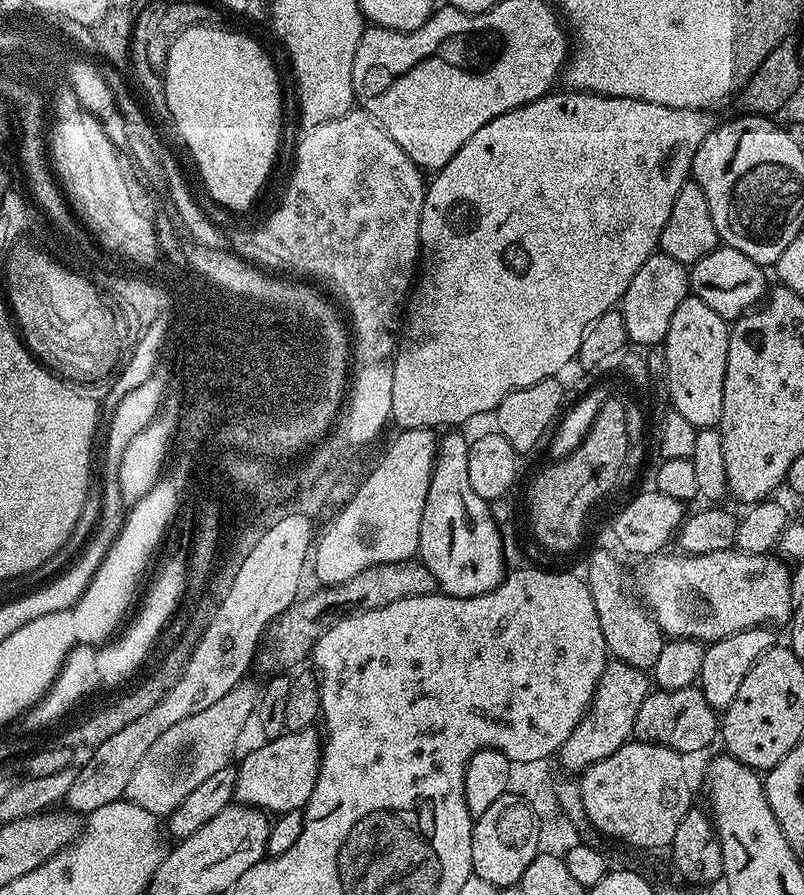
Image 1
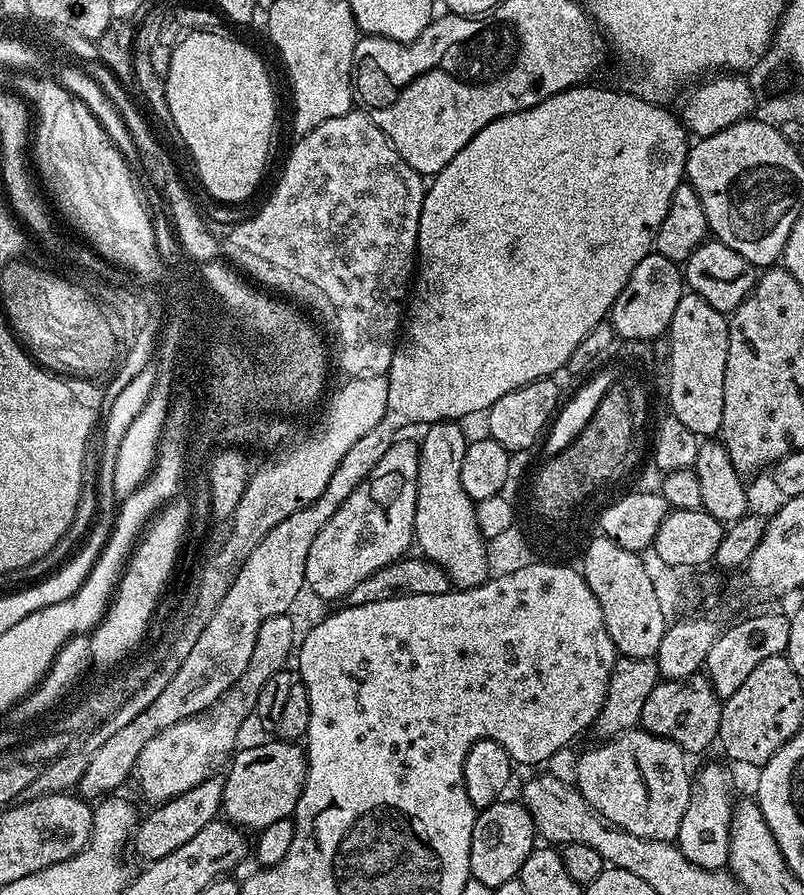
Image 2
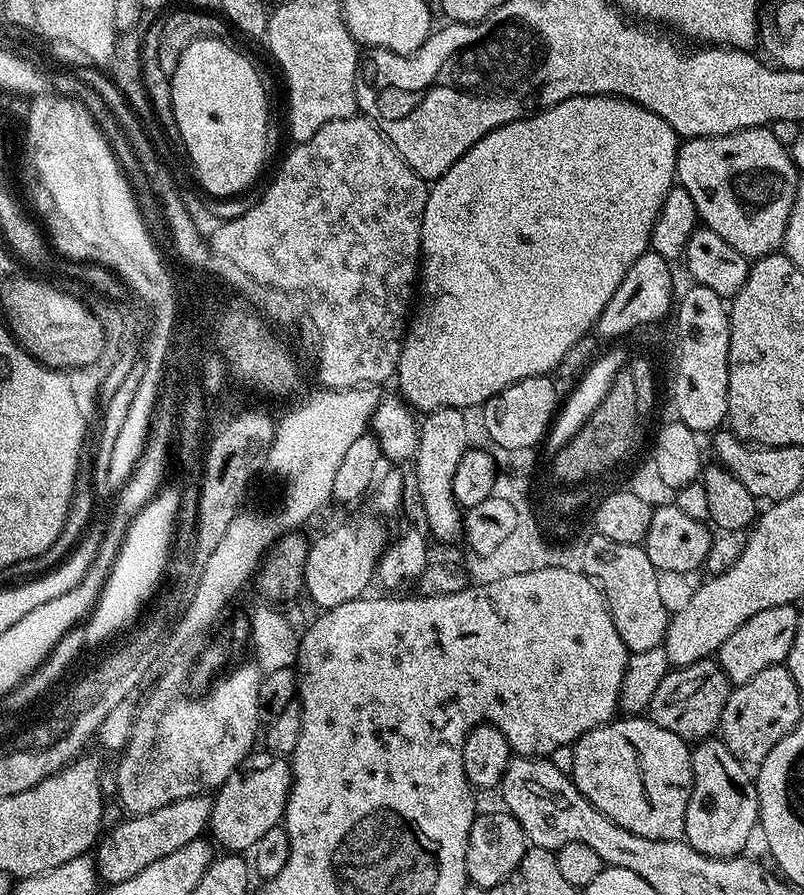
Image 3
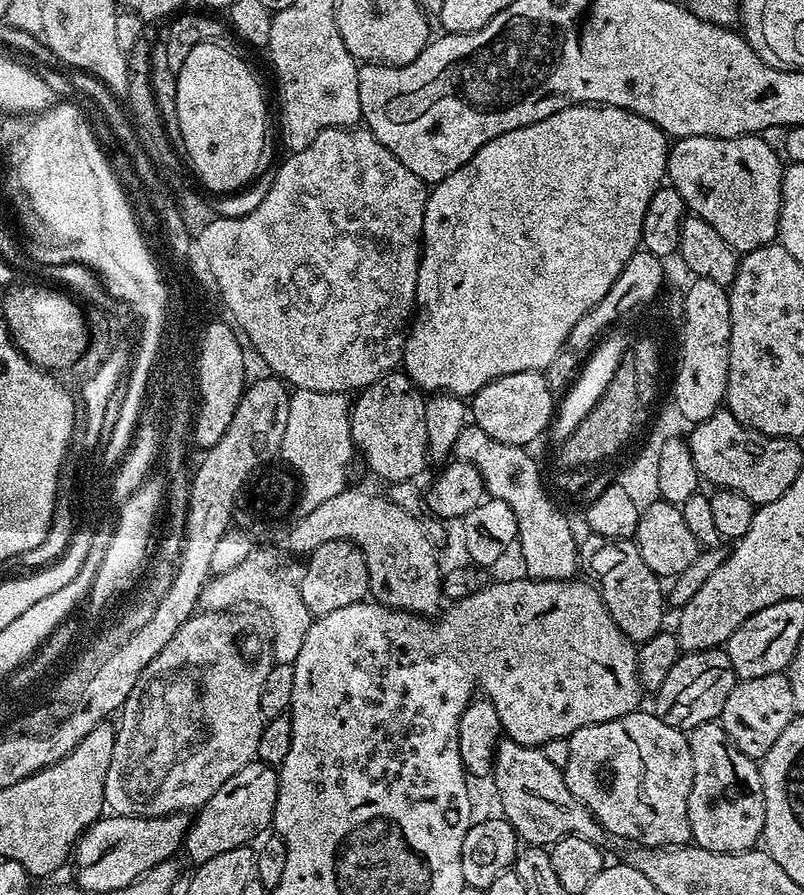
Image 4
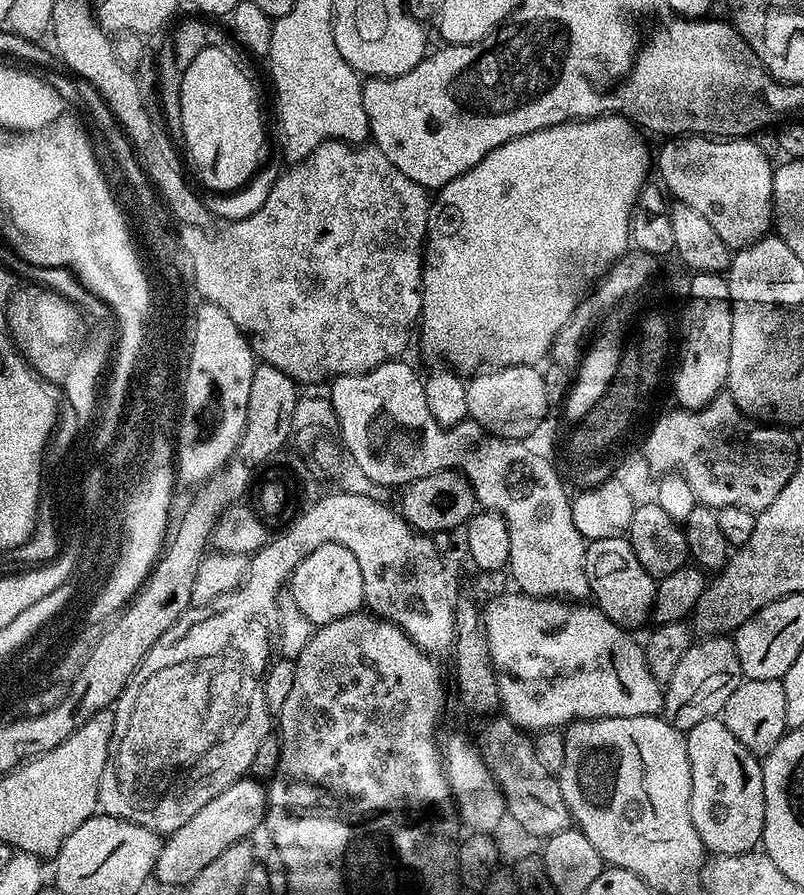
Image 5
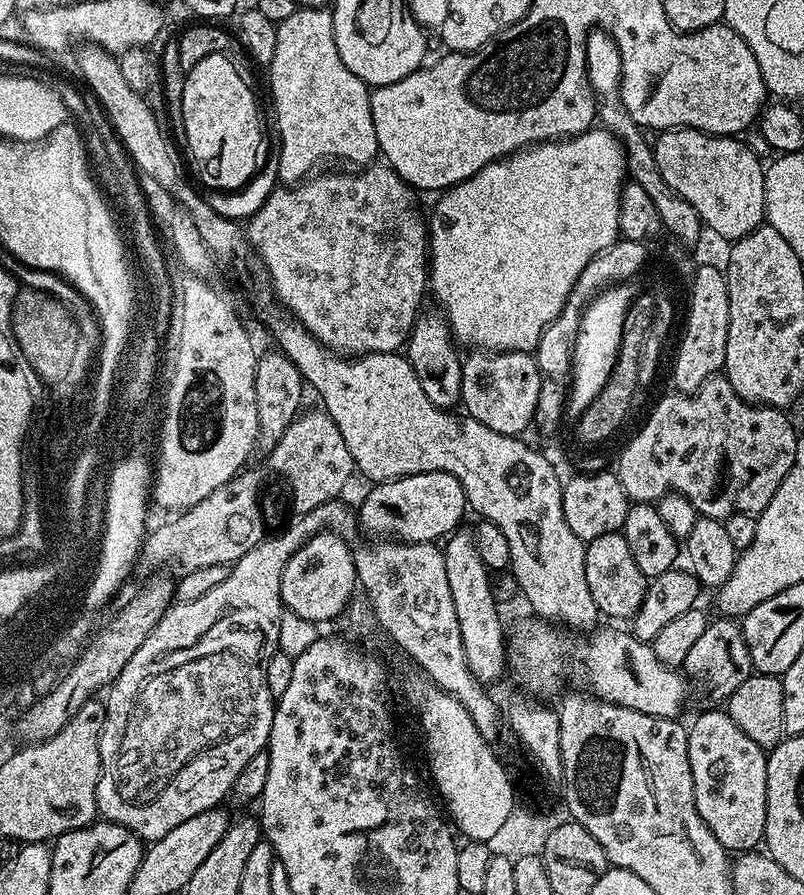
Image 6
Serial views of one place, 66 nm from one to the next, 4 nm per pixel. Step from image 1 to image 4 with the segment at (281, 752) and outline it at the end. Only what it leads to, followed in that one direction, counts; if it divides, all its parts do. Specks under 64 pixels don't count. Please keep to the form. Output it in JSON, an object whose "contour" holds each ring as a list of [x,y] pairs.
{"contour":[[[255,759],[251,764],[242,766],[242,770],[238,770],[238,774],[234,774],[234,778],[226,778],[226,782],[222,782],[222,786],[218,786],[218,790],[214,790],[214,794],[195,813],[188,828],[188,837],[184,840],[183,855],[188,855],[192,859],[191,863],[193,865],[198,865],[226,850],[251,845],[253,843],[251,840],[259,832],[265,831],[264,833],[267,833],[269,831],[277,798],[278,772],[273,765],[264,764],[262,761]]]}

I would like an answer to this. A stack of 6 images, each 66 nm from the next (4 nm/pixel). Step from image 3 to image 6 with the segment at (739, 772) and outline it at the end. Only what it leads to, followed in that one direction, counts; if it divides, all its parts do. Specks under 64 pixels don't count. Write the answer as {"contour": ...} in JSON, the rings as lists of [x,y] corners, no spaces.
{"contour":[[[727,711],[704,712],[688,728],[688,749],[690,750],[690,774],[694,778],[694,802],[702,822],[722,842],[729,854],[743,854],[761,847],[766,830],[766,770],[768,757],[765,749],[759,748],[738,726]]]}

